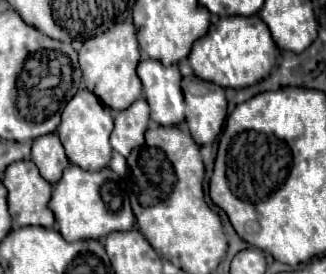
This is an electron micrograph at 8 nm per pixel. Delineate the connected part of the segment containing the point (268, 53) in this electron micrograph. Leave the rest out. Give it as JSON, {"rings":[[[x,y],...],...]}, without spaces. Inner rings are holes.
{"rings":[[[227,16],[209,28],[209,34],[205,38],[195,42],[189,54],[189,66],[203,80],[215,82],[223,88],[239,90],[263,80],[271,72],[275,56],[277,46],[259,16]]]}

